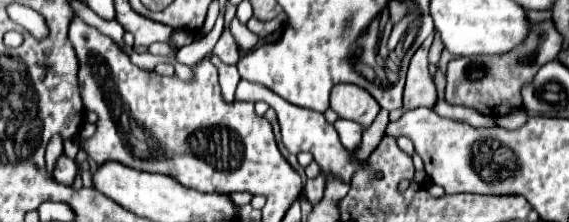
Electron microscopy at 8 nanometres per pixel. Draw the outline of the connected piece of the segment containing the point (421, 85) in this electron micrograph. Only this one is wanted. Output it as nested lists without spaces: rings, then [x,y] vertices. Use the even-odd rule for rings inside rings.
[[[429,35],[423,45],[417,49],[417,53],[411,59],[409,73],[407,73],[407,83],[405,83],[405,93],[403,93],[403,107],[391,111],[391,119],[399,119],[405,111],[417,109],[417,107],[429,107],[433,109],[437,103],[437,87],[435,81],[429,73],[429,61],[427,53],[433,43],[433,35]]]

